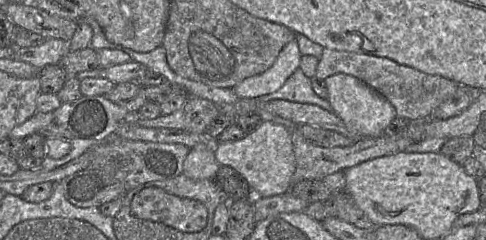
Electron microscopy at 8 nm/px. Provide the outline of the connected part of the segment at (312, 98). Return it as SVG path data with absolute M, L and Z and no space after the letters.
M298 68L286 80L283 86L273 93L257 97L259 101L287 100L304 104L313 104L332 112L332 107L327 99L319 97L311 87L310 78Z

